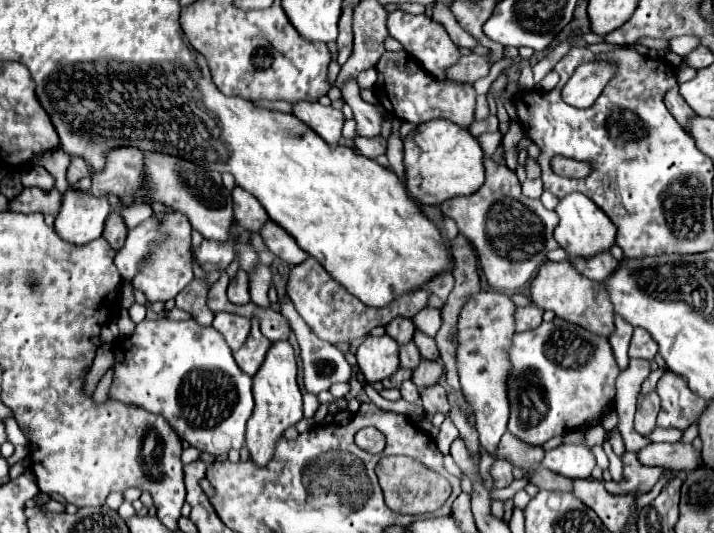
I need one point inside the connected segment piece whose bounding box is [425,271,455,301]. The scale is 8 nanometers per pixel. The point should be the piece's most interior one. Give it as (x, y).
(441, 285)

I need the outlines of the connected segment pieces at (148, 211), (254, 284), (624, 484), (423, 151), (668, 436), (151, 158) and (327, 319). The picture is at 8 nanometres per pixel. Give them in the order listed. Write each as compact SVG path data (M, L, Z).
M109 195L109 201L111 201L113 209L117 209L117 211L121 211L121 213L123 213L125 225L127 225L129 229L137 227L141 221L145 221L145 219L149 219L149 217L153 215L151 205L147 205L147 203L131 203L131 205L121 205L121 201L117 201L117 197L115 197L115 195Z
M261 265L261 269L257 269L257 277L251 277L251 281L249 281L251 301L255 305L259 305L259 307L271 307L269 297L267 297L269 281L271 281L271 271L265 265Z
M625 453L623 455L623 481L615 483L609 481L604 483L605 489L612 494L633 493L635 489L645 489L649 491L653 483L665 473L667 467L645 467L637 461L635 453Z
M433 119L421 123L417 133L413 131L405 139L405 169L407 169L407 189L423 205L439 207L443 201L471 195L485 183L485 153L479 141L465 129L447 119Z
M657 427L653 433L649 433L649 435L647 435L647 439L651 439L653 443L655 443L655 441L675 443L675 441L679 441L679 439L681 439L681 435L683 435L683 433L677 433L675 429L671 429L671 431L669 431L669 429L659 429L659 427Z
M145 153L145 173L151 181L153 197L151 201L159 201L163 205L173 207L175 211L187 215L193 229L197 229L205 239L213 239L225 243L233 239L235 253L239 257L239 267L249 275L259 265L259 257L249 243L243 243L239 235L233 235L231 229L235 225L233 217L233 199L231 193L221 183L221 173L207 171L189 161L181 161L179 157L161 157L161 153Z
M309 257L307 261L303 261L301 265L291 269L289 275L289 283L287 283L287 295L291 297L297 313L303 317L303 321L309 325L309 329L313 333L317 333L319 339L329 341L333 345L343 345L343 343L351 343L355 339L363 339L365 335L369 335L369 331L377 325L387 325L391 319L403 315L403 317L413 317L417 311L427 307L427 299L429 293L419 287L411 293L403 293L401 297L397 297L395 301L391 301L389 305L377 309L377 307L367 307L363 305L357 297L349 295L347 289L343 285L339 285L323 267L317 259Z

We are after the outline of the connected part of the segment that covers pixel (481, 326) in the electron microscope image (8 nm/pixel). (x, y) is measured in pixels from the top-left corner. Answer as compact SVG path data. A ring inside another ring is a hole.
M481 291L471 297L461 309L459 317L459 379L463 387L463 395L475 413L475 427L479 431L479 441L483 449L495 457L499 439L507 431L509 419L509 403L505 393L505 381L509 375L509 337L513 337L513 309L511 299L499 291Z

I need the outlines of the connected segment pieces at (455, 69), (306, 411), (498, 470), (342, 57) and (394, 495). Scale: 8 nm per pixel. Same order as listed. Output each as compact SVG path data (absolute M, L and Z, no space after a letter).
M471 53L471 55L463 55L457 61L457 65L447 67L447 77L455 81L463 81L463 83L475 83L477 79L487 77L489 69L491 65L487 63L485 57Z
M305 393L303 395L303 415L305 417L313 417L313 413L319 409L319 399L313 393Z
M495 459L493 467L491 467L491 475L495 479L495 487L503 489L509 487L513 483L513 463L509 459Z
M343 5L343 13L341 13L341 21L339 21L339 37L337 37L337 45L339 45L339 65L343 65L347 61L347 57L353 51L353 9L349 5Z
M381 457L375 471L385 493L387 507L397 513L433 513L443 507L451 495L451 485L445 477L433 473L431 469L425 469L419 461L415 463L407 457Z

